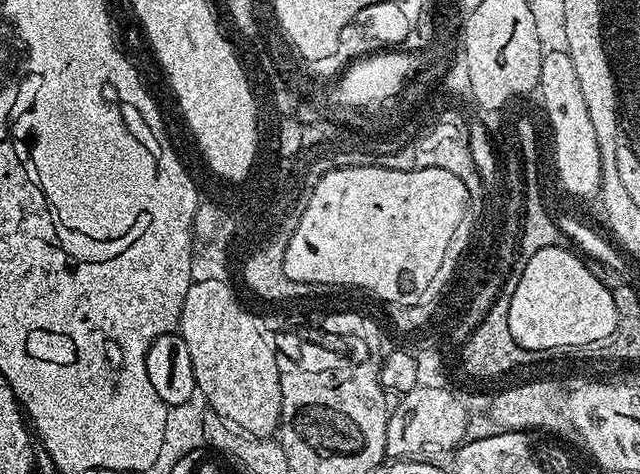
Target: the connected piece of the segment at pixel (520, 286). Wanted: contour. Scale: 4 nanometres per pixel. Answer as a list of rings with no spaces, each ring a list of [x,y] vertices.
[[[560,246],[546,247],[542,251],[536,251],[536,255],[532,255],[532,259],[528,259],[528,263],[521,266],[518,275],[518,284],[516,286],[515,294],[512,295],[511,307],[508,308],[508,327],[512,327],[512,335],[518,337],[518,341],[528,344],[548,344],[548,343],[575,343],[575,342],[595,342],[596,339],[609,338],[611,332],[616,327],[616,303],[612,303],[612,295],[610,289],[604,287],[604,283],[600,283],[597,272],[592,268],[589,269],[582,257],[577,252],[571,251],[569,248],[562,248]]]

